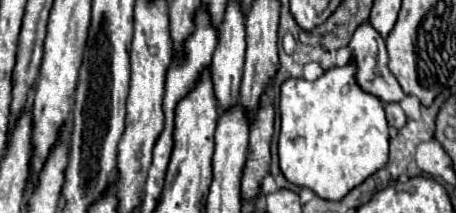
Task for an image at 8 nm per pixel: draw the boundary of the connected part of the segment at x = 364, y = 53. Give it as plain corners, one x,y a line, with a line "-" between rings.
363,22
355,30
349,48
353,50
353,60
359,66
357,82
363,90
375,94
383,102
401,102
405,98
399,82
387,68
385,40
369,22

